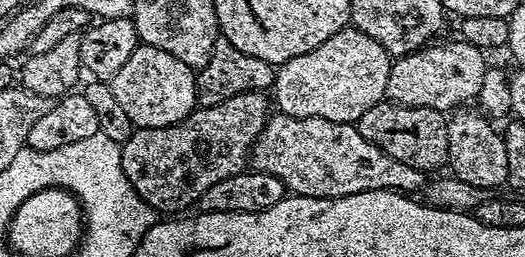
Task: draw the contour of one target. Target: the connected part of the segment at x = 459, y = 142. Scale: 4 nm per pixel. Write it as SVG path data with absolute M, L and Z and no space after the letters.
M462 106L448 117L447 142L449 143L449 163L452 175L458 176L470 186L486 190L504 185L509 178L507 146L498 125L484 112L473 106Z

